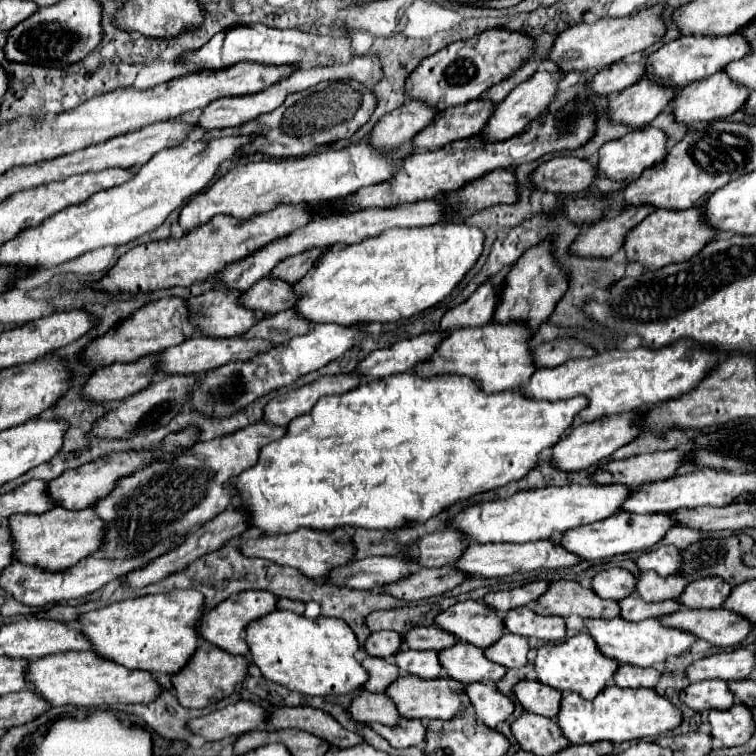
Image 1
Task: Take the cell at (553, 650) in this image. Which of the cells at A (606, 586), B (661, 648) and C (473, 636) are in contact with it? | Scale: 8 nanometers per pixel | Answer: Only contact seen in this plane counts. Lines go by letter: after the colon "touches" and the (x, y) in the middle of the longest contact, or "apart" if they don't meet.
A: apart
B: touches (600, 649)
C: apart

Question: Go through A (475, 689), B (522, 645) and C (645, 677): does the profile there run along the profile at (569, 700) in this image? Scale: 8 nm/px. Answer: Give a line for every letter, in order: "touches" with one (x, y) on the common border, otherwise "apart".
A: apart
B: apart
C: touches (630, 687)

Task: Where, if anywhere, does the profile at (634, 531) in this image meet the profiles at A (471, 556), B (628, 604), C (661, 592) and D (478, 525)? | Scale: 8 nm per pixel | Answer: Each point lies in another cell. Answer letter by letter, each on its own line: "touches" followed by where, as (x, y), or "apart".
A: touches (569, 551)
B: apart
C: apart
D: touches (587, 524)

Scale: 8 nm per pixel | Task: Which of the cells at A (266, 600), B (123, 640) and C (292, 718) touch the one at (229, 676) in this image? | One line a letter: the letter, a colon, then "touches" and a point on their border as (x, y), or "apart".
A: touches (221, 648)
B: touches (190, 657)
C: apart

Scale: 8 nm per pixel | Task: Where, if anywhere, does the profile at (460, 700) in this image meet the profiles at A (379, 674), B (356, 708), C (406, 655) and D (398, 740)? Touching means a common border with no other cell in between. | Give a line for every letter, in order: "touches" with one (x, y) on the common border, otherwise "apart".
A: touches (390, 684)
B: touches (394, 704)
C: touches (420, 677)
D: touches (414, 719)

